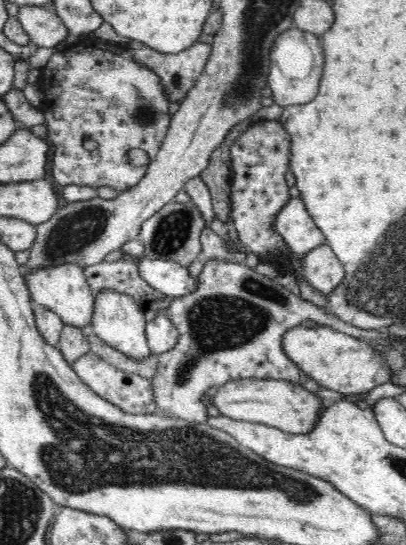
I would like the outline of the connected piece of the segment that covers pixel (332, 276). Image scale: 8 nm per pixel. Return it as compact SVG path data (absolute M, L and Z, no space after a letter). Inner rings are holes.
M327 243L310 249L302 261L301 275L326 297L340 282L346 282L344 265Z

